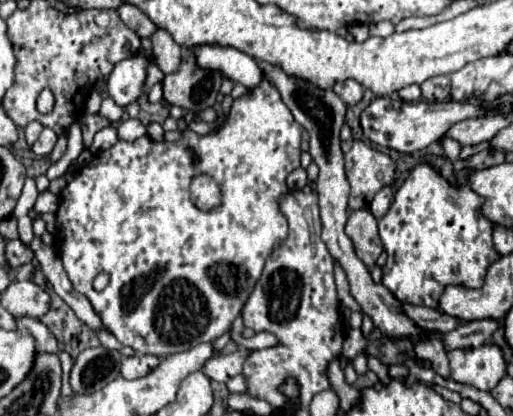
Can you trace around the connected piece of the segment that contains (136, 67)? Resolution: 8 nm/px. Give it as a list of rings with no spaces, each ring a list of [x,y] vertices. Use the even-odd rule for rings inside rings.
[[[134,55],[130,59],[120,61],[106,79],[108,95],[120,105],[126,107],[142,95],[142,85],[146,79],[146,67],[152,59],[142,55]]]

